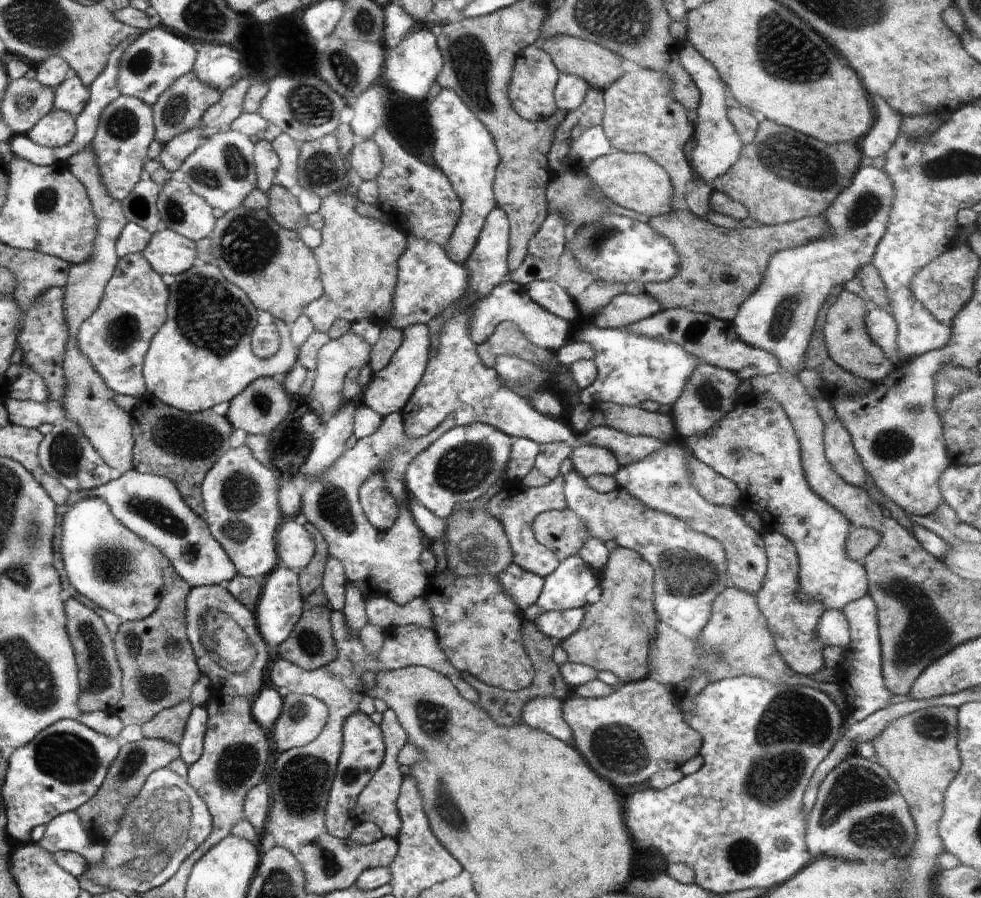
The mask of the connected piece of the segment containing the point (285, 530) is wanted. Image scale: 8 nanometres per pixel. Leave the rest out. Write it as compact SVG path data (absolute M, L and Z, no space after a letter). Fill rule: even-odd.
M294 518L284 519L277 530L277 555L279 566L299 572L312 560L315 544L304 525Z

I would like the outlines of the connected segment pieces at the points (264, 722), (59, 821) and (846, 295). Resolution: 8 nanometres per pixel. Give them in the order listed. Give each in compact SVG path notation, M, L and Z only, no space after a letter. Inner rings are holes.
M263 686L251 703L252 716L256 722L271 733L273 724L280 716L283 697L272 686Z
M76 811L65 812L54 816L40 840L40 846L53 852L76 852L85 858L89 865L102 864L104 849L93 845L82 826Z
M842 289L836 302L828 309L821 333L830 360L834 360L838 366L851 372L854 376L875 384L882 382L892 372L894 366L886 358L882 348L870 339L865 324L867 311L862 295Z

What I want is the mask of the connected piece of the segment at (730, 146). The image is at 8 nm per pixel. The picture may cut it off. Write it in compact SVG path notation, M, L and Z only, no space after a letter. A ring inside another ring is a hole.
M684 44L681 49L680 66L691 76L702 95L697 108L698 121L694 122L693 127L694 134L691 140L694 140L694 150L692 150L692 158L689 162L695 171L696 178L702 178L711 183L715 178L720 178L722 174L725 174L728 168L740 158L743 144L726 116L726 84L720 78L718 71L712 68L712 64L704 60L704 56L700 56L700 52L694 50L690 44Z

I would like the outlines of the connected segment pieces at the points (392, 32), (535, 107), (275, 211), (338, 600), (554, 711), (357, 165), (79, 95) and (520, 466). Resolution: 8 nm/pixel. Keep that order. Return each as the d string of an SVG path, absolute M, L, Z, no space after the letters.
M395 3L383 6L385 23L383 26L382 44L384 46L398 46L413 30L415 19L400 5Z
M528 45L516 58L508 88L508 98L518 116L532 122L540 122L552 116L556 110L553 88L560 78L559 70L550 55L541 47Z
M274 184L269 188L267 195L269 198L267 209L276 224L295 231L299 231L308 224L306 212L299 205L297 196L286 188Z
M328 555L323 574L323 591L332 611L342 611L345 606L345 590L348 585L344 566Z
M538 696L525 704L522 710L522 720L526 726L534 730L542 730L556 740L566 744L572 742L572 730L568 726L562 712L563 701L556 696Z
M373 137L356 143L349 154L349 160L353 178L359 182L375 180L383 167L382 154Z
M71 72L55 90L54 110L68 112L73 117L77 117L86 110L90 98L90 88L78 75Z
M514 437L512 452L508 458L507 477L509 480L523 478L535 467L539 445L527 438Z

